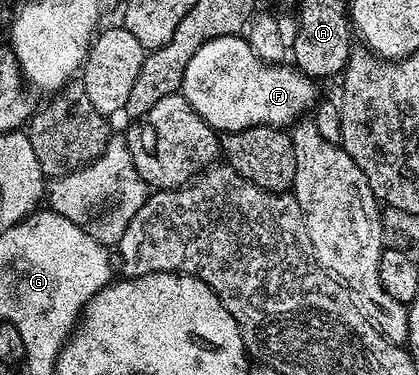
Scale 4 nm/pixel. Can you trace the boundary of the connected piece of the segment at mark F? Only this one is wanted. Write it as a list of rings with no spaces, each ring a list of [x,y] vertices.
[[[236,34],[205,42],[205,46],[201,46],[197,54],[189,58],[189,66],[185,66],[181,93],[205,123],[222,134],[257,126],[286,129],[294,125],[316,107],[315,84],[316,81],[312,77],[290,63],[264,63],[251,48],[249,40]]]

